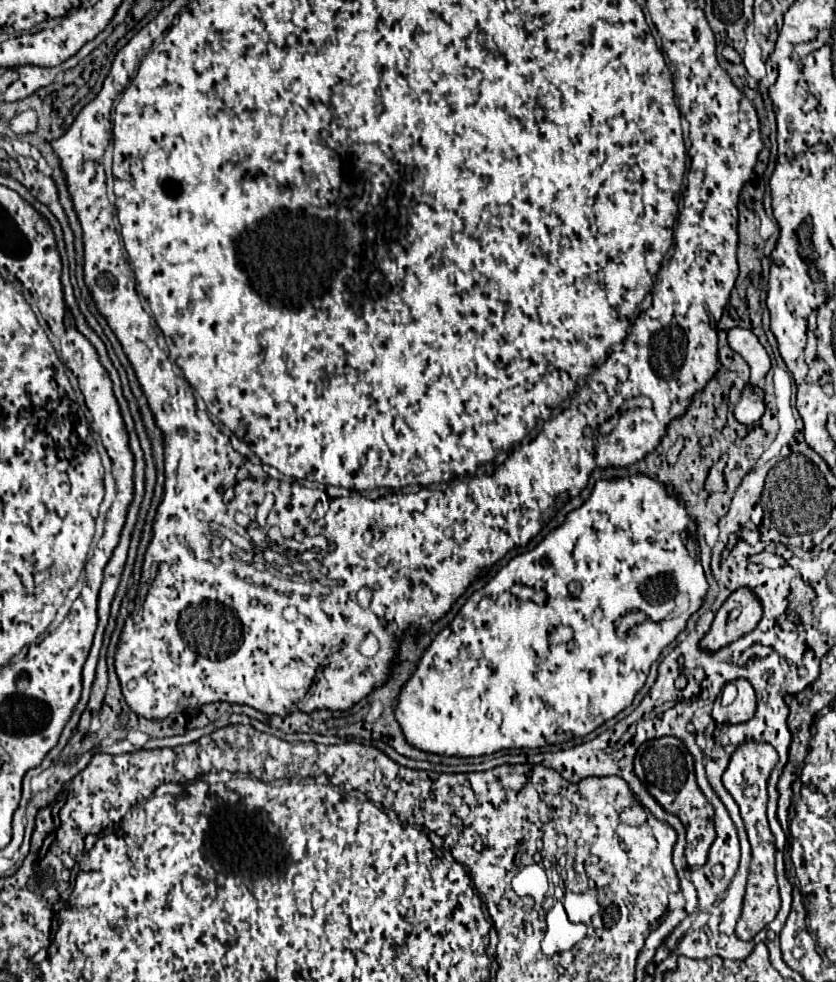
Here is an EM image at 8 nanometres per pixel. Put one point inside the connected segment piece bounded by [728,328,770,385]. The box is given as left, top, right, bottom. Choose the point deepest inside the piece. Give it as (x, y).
(741, 340)

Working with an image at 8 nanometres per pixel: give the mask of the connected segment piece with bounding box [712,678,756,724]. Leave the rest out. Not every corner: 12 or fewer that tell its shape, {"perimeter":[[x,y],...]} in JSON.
{"perimeter":[[738,678],[738,696],[730,706],[714,702],[712,718],[742,724],[756,712],[752,684]]}

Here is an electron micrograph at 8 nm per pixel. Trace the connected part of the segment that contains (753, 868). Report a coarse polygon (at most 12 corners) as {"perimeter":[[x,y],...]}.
{"perimeter":[[746,740],[730,756],[724,788],[752,844],[740,940],[780,908],[766,782],[778,752]]}

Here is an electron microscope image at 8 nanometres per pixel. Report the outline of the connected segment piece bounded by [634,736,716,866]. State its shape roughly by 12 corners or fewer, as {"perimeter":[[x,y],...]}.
{"perimeter":[[674,736],[644,742],[634,772],[686,822],[686,862],[704,866],[714,808]]}

